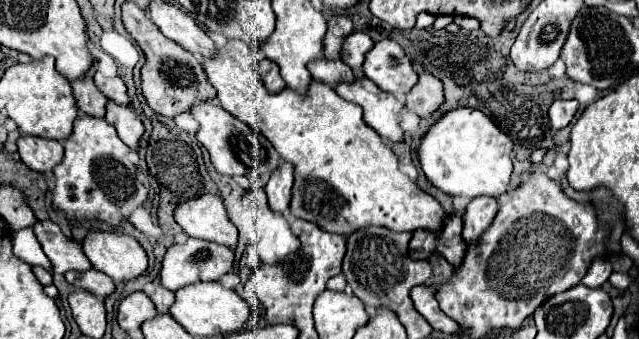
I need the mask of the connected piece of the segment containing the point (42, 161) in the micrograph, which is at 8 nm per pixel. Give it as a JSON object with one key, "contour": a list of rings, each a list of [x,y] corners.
{"contour":[[[23,136],[17,142],[19,156],[27,164],[27,168],[35,172],[51,172],[63,160],[63,144],[57,140],[37,138],[37,136]]]}

